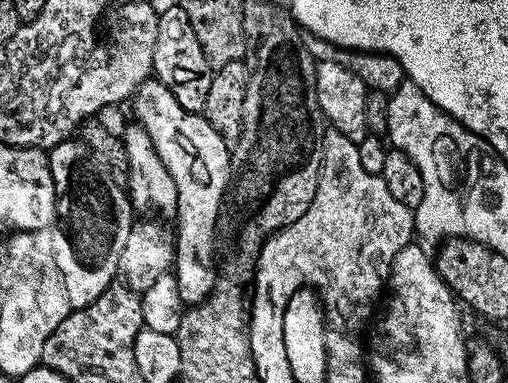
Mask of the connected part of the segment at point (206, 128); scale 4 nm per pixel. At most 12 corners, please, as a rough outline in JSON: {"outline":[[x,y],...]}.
{"outline":[[162,81],[132,98],[175,179],[175,276],[186,306],[219,276],[230,146]]}

